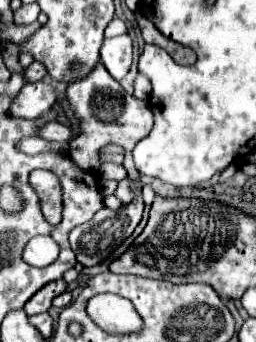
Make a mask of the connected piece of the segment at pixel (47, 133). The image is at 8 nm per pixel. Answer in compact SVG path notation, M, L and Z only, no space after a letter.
M48 121L46 125L42 125L36 131L36 135L42 137L42 139L48 139L48 141L68 141L72 131L66 125L58 123L58 121Z

